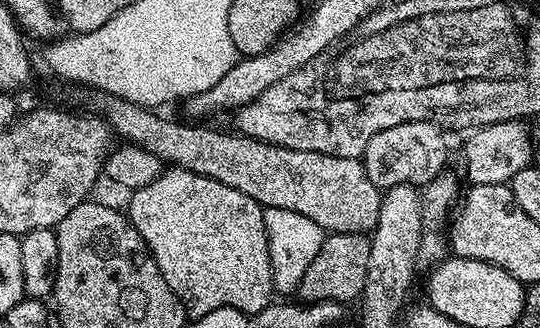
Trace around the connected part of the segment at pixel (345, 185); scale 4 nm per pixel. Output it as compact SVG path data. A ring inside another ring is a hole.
M102 93L96 94L96 96L91 103L90 110L100 119L104 119L118 138L120 135L120 140L133 143L141 149L149 149L149 153L162 159L164 164L180 167L189 173L204 175L213 181L221 181L221 185L229 185L229 189L237 189L241 193L245 193L245 197L253 197L253 201L257 201L264 209L272 207L304 214L327 233L367 235L375 230L377 219L381 213L383 197L380 187L373 185L373 181L369 181L369 173L365 173L359 159L329 157L325 153L275 147L273 144L263 143L259 139L250 139L247 135L238 133L229 135L225 131L214 131L211 127L203 127L207 125L196 125L191 121L174 123L171 119L162 119L161 116L146 111L142 102L134 103L116 95Z

